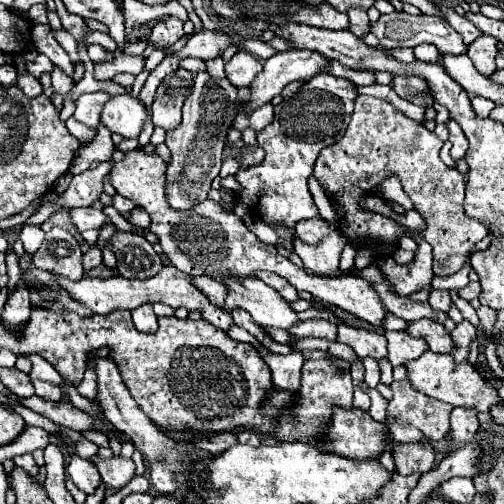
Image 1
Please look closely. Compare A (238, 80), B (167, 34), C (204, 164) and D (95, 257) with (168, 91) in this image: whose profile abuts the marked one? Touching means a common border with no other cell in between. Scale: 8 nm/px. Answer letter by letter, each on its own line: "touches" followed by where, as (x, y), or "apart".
A: apart
B: apart
C: touches (183, 107)
D: apart

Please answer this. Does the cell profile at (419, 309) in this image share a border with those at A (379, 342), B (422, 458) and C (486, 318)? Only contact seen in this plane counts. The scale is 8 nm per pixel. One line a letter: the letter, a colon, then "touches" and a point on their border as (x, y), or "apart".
A: apart
B: apart
C: apart

